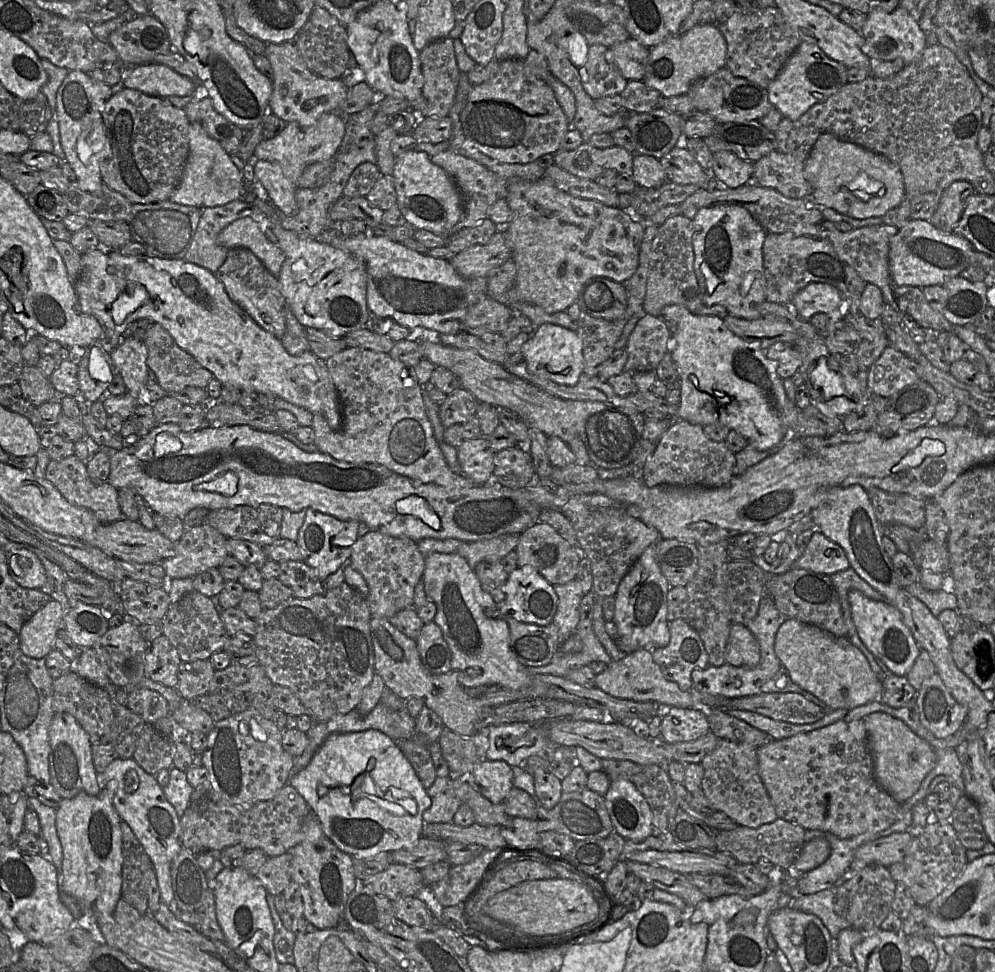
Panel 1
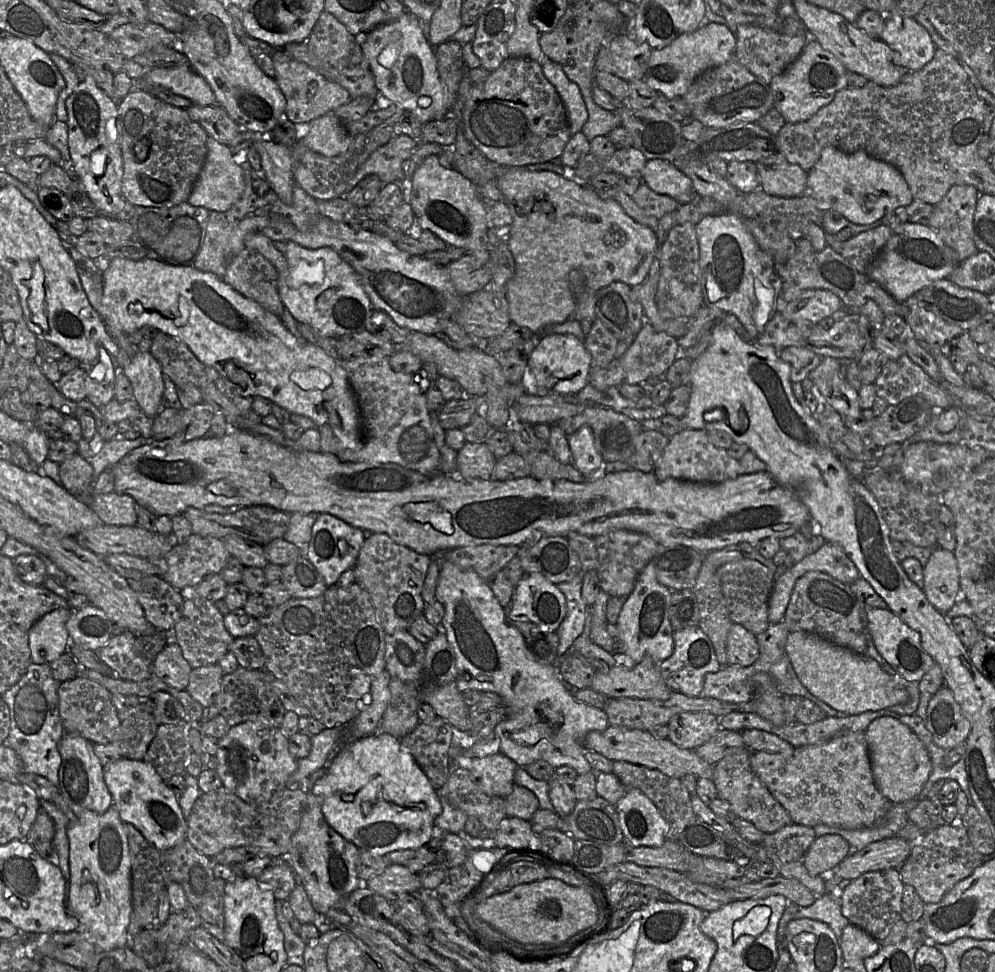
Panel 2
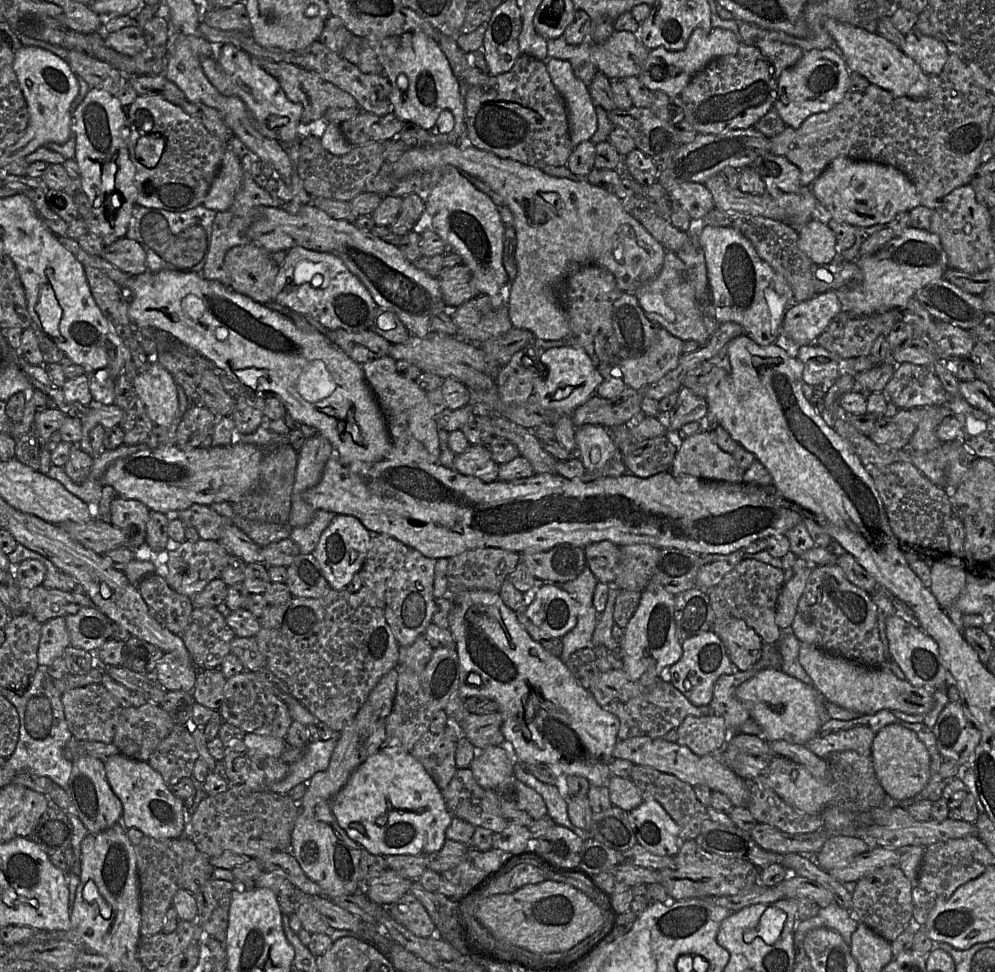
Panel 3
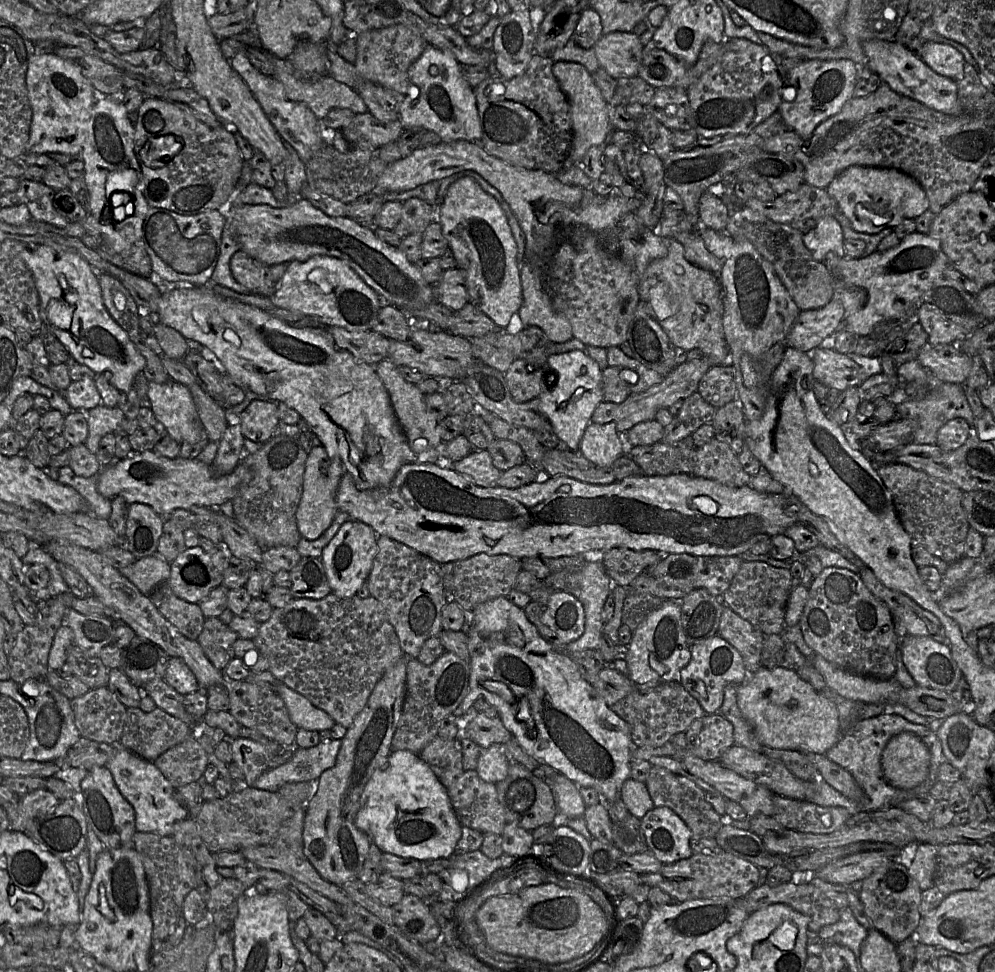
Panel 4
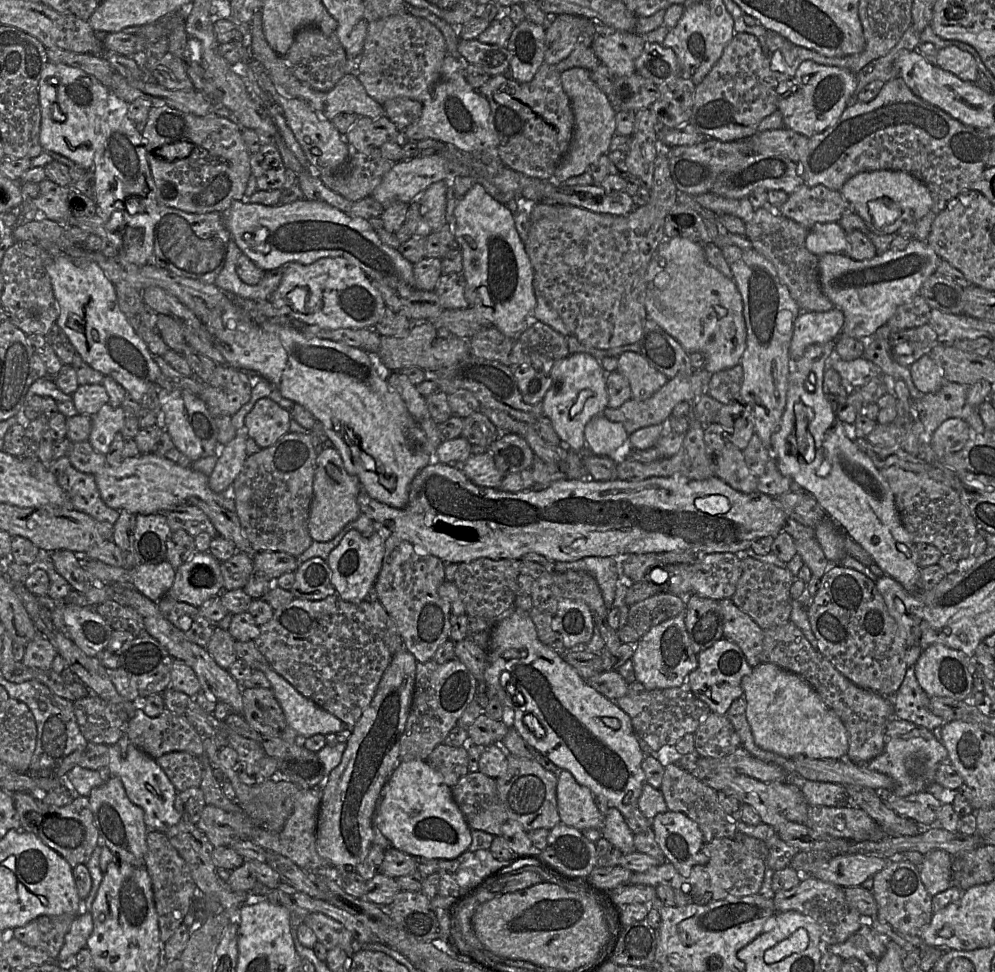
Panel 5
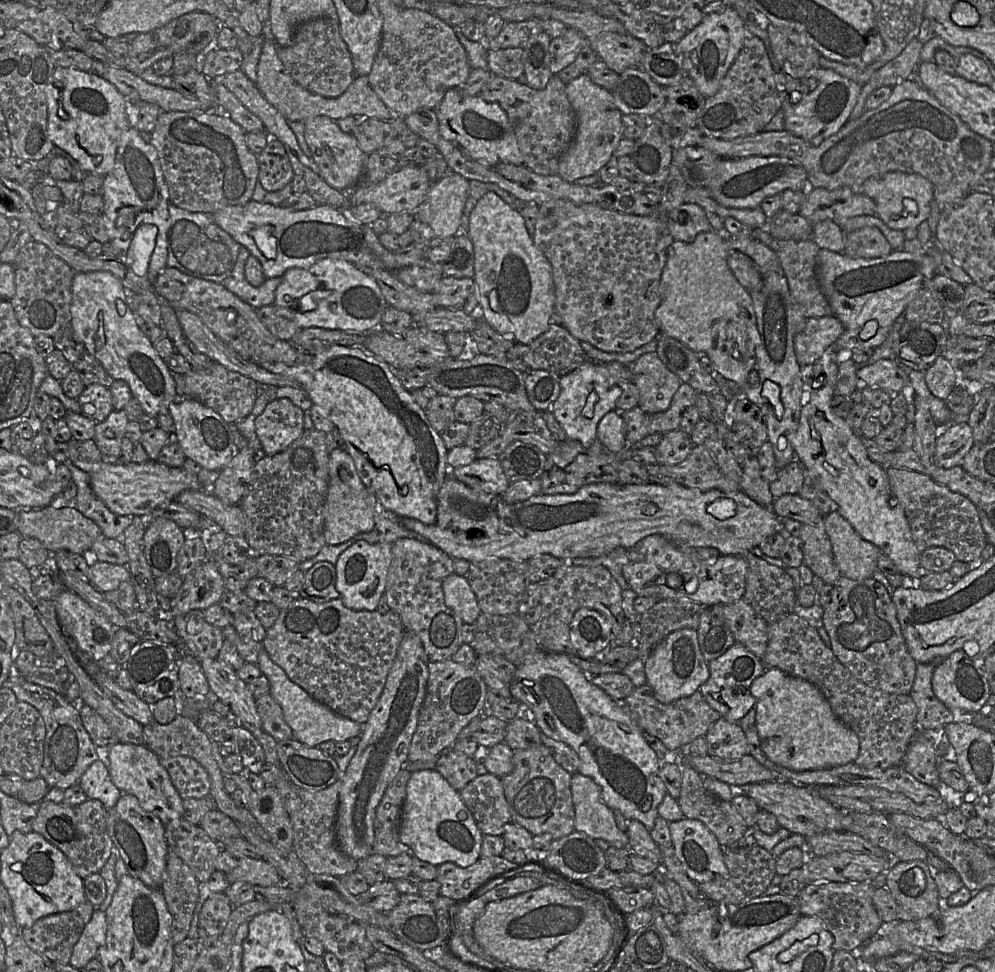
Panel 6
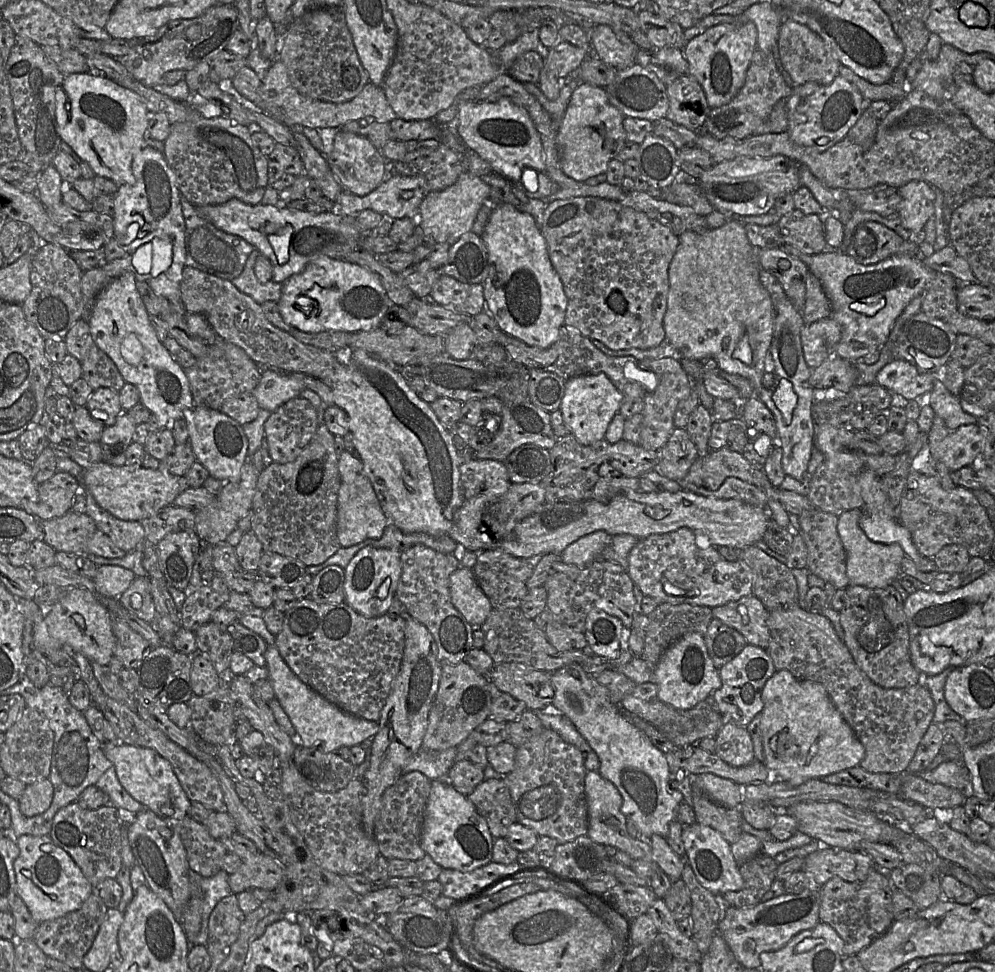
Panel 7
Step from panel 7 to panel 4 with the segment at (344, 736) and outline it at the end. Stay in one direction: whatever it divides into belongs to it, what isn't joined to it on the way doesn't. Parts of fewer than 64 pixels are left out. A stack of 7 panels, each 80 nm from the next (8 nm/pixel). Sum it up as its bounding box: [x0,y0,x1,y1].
[277,683,336,731]

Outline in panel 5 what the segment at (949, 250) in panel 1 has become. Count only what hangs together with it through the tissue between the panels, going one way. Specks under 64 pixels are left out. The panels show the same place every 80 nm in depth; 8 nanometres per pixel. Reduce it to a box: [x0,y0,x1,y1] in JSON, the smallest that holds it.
[818,238,941,341]

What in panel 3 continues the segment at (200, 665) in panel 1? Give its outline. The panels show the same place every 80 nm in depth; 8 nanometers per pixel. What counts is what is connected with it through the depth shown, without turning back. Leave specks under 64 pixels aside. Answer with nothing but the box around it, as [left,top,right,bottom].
[191,669,226,711]

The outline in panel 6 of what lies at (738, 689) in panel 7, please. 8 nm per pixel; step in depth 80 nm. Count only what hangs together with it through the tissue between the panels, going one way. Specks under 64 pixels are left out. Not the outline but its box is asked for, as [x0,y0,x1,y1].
[699,642,766,724]

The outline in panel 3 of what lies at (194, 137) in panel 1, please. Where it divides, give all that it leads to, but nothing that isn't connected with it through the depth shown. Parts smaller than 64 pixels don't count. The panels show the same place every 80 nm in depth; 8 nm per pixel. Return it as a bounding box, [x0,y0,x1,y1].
[202,150,243,212]

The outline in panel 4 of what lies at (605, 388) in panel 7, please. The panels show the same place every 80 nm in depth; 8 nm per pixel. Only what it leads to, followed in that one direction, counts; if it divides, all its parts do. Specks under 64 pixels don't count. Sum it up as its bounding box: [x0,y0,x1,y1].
[538,350,603,450]

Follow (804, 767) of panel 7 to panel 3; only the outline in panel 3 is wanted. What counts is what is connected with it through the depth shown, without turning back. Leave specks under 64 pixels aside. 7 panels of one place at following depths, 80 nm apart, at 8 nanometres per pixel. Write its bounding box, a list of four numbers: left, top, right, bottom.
[736,669,830,745]

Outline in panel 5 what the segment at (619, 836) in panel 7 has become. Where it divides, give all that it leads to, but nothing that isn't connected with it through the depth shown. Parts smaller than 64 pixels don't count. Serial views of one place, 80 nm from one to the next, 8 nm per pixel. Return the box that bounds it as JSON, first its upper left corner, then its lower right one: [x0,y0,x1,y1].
[556,771,604,831]

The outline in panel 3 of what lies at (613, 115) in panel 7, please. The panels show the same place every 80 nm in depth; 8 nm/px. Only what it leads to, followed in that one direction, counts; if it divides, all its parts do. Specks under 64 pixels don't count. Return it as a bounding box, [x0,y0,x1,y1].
[546,58,597,148]

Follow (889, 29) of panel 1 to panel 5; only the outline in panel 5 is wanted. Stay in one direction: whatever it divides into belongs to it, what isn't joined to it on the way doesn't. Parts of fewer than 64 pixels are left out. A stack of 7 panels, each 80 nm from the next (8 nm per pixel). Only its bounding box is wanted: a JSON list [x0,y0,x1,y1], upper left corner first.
[936,46,979,83]

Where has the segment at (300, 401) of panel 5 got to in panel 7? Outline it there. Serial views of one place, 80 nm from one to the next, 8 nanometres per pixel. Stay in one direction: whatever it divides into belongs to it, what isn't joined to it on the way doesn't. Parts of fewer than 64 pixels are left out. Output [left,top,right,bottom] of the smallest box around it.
[326,347,466,535]

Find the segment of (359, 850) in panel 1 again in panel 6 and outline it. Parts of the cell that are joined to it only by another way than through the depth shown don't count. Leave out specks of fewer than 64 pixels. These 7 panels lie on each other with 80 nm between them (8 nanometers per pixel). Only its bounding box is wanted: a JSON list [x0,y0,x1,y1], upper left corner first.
[399,769,484,867]

